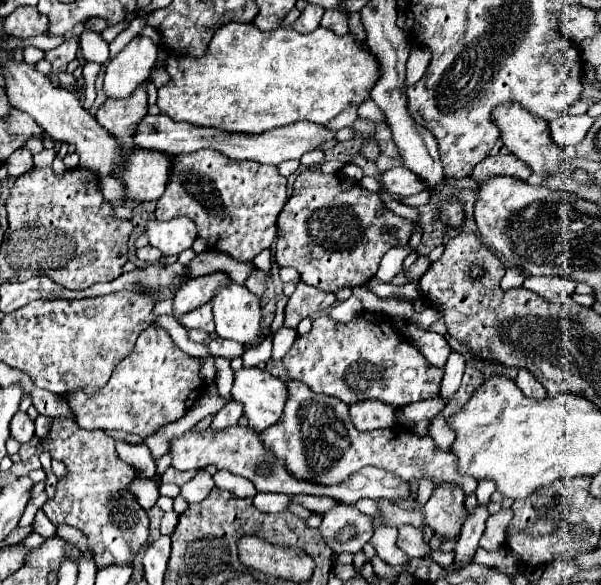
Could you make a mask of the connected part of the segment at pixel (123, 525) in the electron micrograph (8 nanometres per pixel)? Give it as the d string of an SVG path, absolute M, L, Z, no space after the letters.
M55 417L47 449L53 459L67 465L67 475L57 483L55 497L43 505L49 521L67 523L83 531L97 567L135 563L141 549L149 545L149 517L137 503L137 497L129 491L129 483L137 477L137 471L117 457L115 439L105 431L85 431L83 427L77 427L73 419Z

